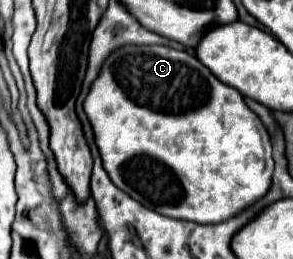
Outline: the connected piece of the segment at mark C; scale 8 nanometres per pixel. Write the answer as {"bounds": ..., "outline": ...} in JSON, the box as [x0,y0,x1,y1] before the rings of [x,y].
{"bounds":[84,46,274,224],"outline":[[[122,46],[120,50],[114,50],[104,60],[104,66],[100,68],[98,78],[90,86],[90,92],[84,100],[84,112],[92,124],[94,140],[102,156],[102,166],[104,170],[108,170],[108,176],[112,178],[112,182],[120,190],[128,192],[134,200],[148,206],[150,210],[156,210],[158,214],[180,218],[180,220],[190,220],[190,222],[200,222],[200,224],[224,222],[232,218],[234,214],[238,214],[240,210],[244,210],[246,206],[254,204],[270,188],[274,160],[272,160],[272,144],[270,144],[268,130],[264,128],[260,118],[246,106],[242,94],[236,88],[220,82],[206,66],[202,66],[202,62],[194,54],[186,50],[174,50],[168,46]]]}

